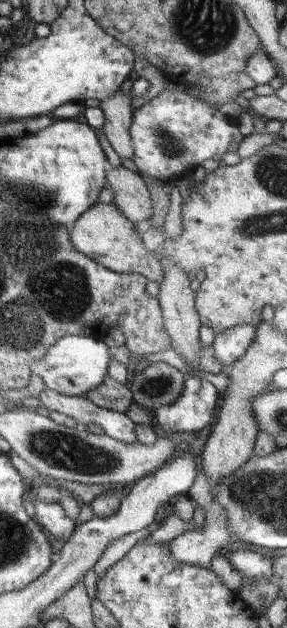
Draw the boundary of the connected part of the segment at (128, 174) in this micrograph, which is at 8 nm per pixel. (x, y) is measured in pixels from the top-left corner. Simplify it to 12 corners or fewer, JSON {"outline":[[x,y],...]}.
{"outline":[[108,165],[112,204],[132,223],[152,217],[153,199],[141,175]]}

